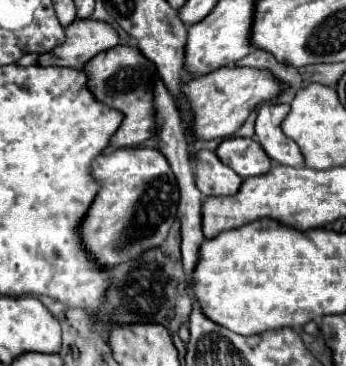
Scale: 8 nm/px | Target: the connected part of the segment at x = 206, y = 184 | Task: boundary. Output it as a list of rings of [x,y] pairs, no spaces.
[[[198,150],[198,162],[194,166],[196,170],[196,186],[202,192],[202,196],[234,196],[240,186],[242,178],[228,166],[220,162],[216,152],[210,150]]]

